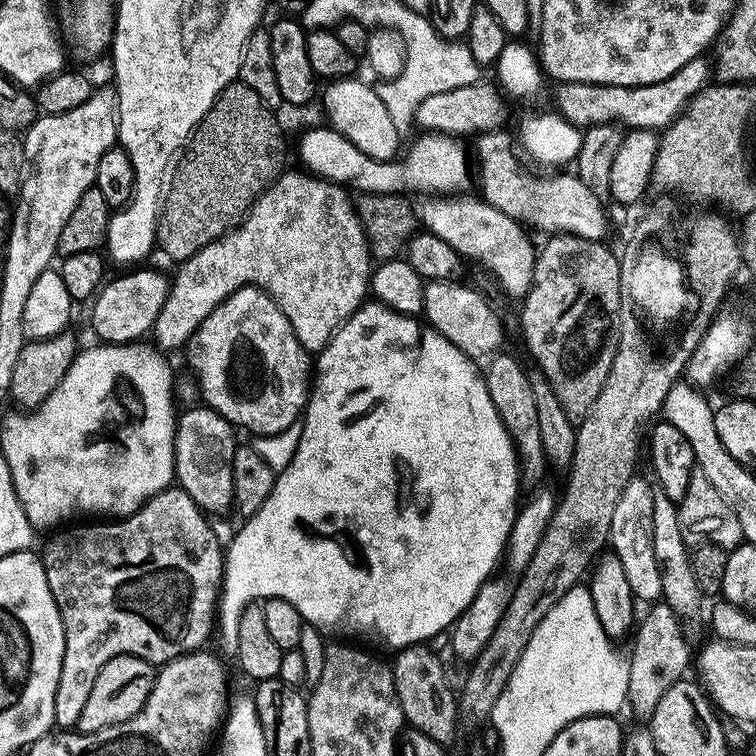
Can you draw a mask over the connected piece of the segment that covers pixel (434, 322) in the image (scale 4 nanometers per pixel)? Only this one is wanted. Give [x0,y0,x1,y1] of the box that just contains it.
[423,279,504,358]

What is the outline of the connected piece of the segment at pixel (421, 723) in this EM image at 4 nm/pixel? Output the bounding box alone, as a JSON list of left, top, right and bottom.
[390,643,458,744]

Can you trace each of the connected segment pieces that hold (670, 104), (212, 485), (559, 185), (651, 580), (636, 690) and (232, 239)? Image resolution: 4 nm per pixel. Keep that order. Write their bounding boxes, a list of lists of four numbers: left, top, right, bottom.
[[555,58,710,130],[174,406,238,514],[478,130,608,241],[608,478,663,601],[627,602,688,718],[154,170,374,354]]

